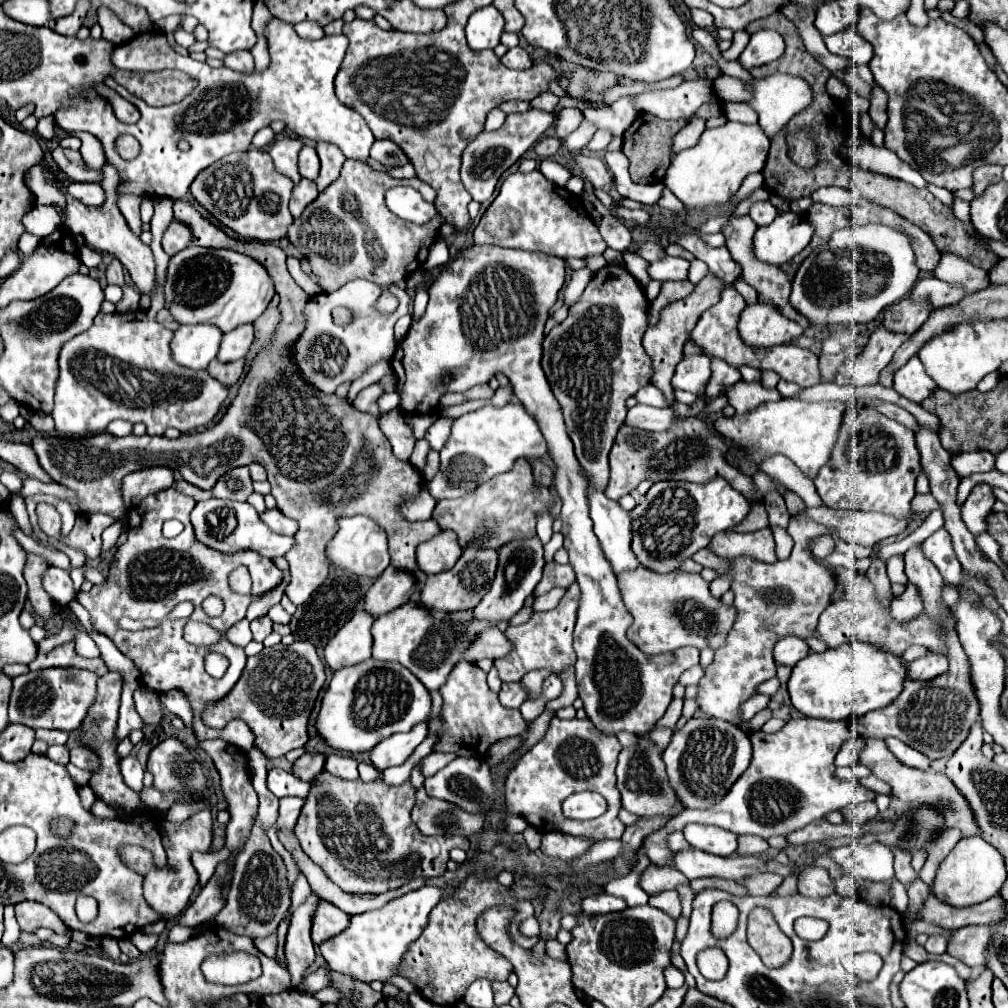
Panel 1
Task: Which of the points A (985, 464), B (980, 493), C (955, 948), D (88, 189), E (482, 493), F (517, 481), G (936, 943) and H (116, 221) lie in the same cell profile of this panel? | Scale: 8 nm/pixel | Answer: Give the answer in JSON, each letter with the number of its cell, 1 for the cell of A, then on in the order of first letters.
{"A":1,"B":2,"C":3,"D":4,"E":5,"F":5,"G":6,"H":7}

